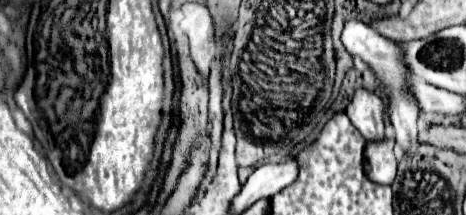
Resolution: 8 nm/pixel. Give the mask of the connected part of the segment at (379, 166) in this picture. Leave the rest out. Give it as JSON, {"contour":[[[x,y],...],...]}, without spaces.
{"contour":[[[382,138],[368,142],[364,150],[366,174],[372,182],[392,184],[396,176],[396,156],[394,156],[394,138]]]}

